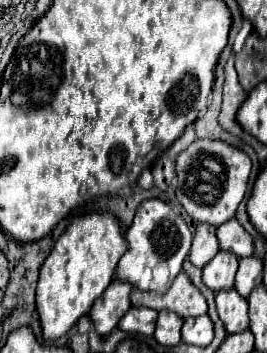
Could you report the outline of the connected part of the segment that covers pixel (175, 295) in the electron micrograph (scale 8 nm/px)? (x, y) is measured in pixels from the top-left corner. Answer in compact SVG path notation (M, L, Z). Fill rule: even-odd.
M184 271L174 279L172 287L164 295L132 289L130 301L132 301L134 307L150 307L150 309L156 309L156 311L162 311L162 309L174 311L182 319L198 317L198 315L204 315L208 311L206 299L192 285L192 281L188 279L188 275Z

